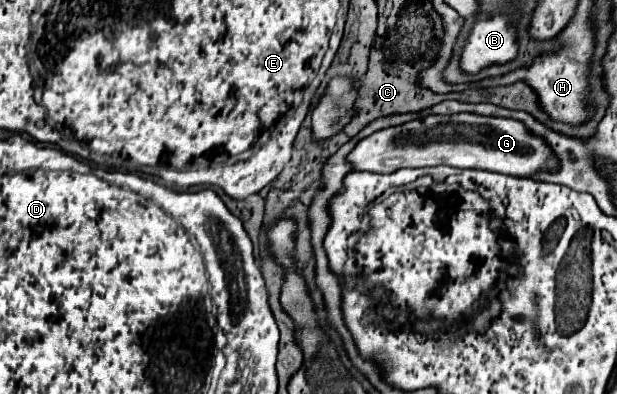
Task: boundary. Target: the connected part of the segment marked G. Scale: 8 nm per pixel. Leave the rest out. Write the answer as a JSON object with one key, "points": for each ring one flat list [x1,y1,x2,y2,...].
{"points":[[453,114,427,116,403,126,379,130,355,146,355,150,349,154,349,162,355,166,355,170,379,174,391,174,401,168,447,164,455,168,479,168,507,176,533,176,541,166,551,162,551,148,543,142,543,138,527,132,527,128,517,120]]}

